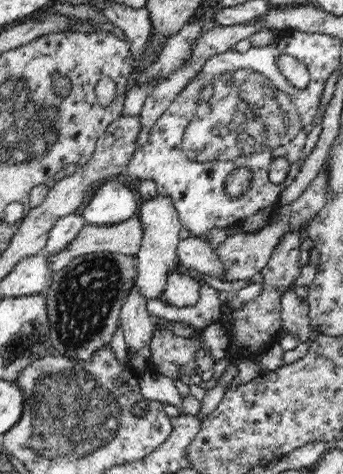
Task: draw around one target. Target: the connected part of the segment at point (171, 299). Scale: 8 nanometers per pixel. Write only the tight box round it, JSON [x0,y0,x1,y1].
[162,270,200,307]

